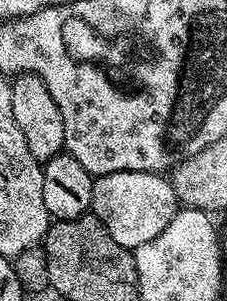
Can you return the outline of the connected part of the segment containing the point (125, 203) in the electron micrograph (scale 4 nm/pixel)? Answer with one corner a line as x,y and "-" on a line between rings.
110,172
92,179
92,209
97,220
122,244
122,248
135,252
142,244
154,240
178,209
172,183
164,174
150,172

